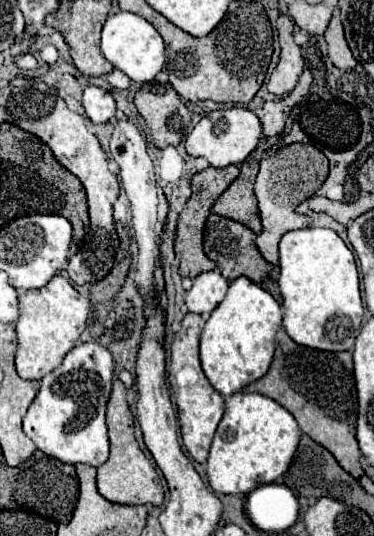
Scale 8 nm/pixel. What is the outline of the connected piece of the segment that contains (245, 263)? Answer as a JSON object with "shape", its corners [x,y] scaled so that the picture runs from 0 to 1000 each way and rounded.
{"shape":[[[564,399],[553,407],[553,418],[548,418],[548,474],[570,489],[580,489],[591,511],[607,522],[628,522],[639,515],[655,515],[671,526],[682,526],[687,534],[709,537],[741,560],[751,560],[751,549],[746,549],[746,537],[741,537],[746,496],[730,496],[730,493],[709,489],[709,481],[693,474],[693,466],[682,459],[682,444],[687,440],[660,422],[650,422],[650,418],[628,414],[628,410],[612,410],[612,407],[591,407],[580,399]]]}

